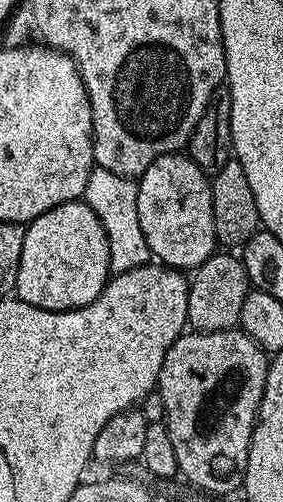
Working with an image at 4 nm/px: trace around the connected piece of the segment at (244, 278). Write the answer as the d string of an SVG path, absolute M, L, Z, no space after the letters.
M215 253L207 257L200 266L193 268L189 276L187 324L194 331L216 333L232 331L238 327L240 309L244 306L244 297L252 290L250 278L244 269L241 258L234 253Z

